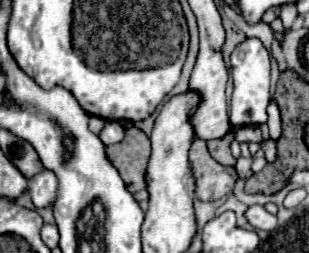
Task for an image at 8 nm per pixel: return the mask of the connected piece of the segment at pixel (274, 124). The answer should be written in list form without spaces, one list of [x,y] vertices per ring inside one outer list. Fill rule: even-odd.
[[[271,101],[271,105],[269,105],[267,113],[269,113],[269,119],[267,119],[269,137],[271,137],[273,141],[277,141],[277,139],[279,139],[279,135],[281,135],[281,117],[279,117],[279,107],[275,105],[275,101]]]

